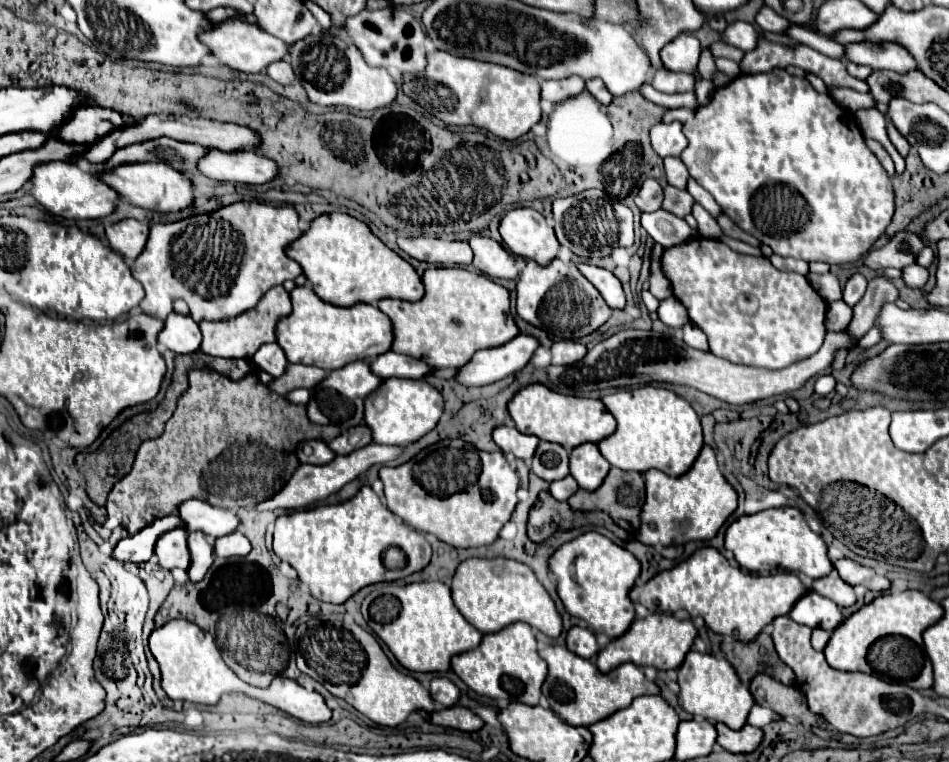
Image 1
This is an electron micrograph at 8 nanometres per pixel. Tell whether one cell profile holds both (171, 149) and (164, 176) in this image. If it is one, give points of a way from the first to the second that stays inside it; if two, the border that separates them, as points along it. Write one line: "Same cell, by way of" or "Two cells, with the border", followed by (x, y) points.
Two cells, with the border (98, 176), (100, 173), (118, 167), (118, 165), (135, 162), (167, 163), (171, 168), (184, 174)

